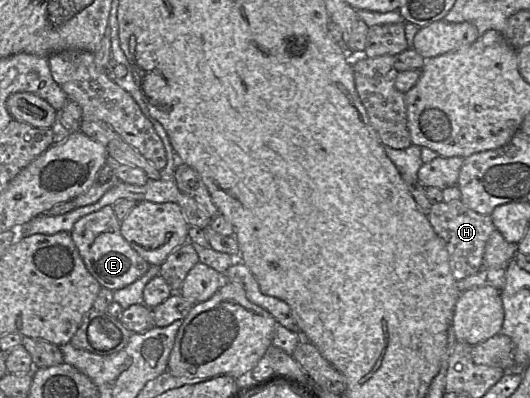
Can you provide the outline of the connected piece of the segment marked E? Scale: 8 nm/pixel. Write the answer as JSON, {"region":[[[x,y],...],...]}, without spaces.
{"region":[[[106,205],[77,220],[70,232],[89,273],[103,288],[112,291],[133,283],[144,275],[150,266],[123,238],[120,233],[120,222],[114,213],[113,206]]]}

